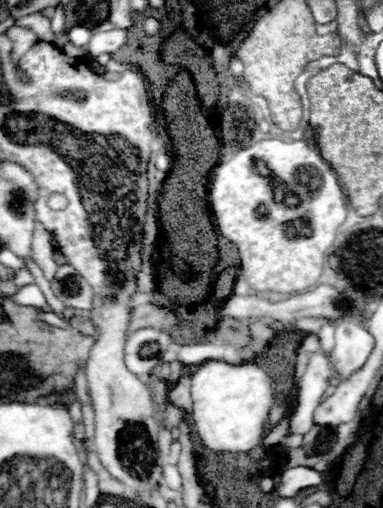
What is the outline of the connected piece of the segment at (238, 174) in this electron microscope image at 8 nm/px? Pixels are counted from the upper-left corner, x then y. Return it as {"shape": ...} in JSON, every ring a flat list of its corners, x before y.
{"shape":[[268,138,220,160,210,172,208,194,218,230,236,244,240,266,258,292,292,294,314,286,322,274,326,250,332,246,348,212,348,200,338,186,336,172,320,156,320,150,304,140]]}

